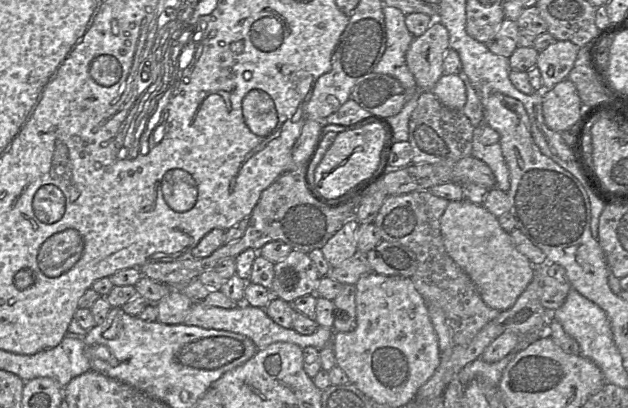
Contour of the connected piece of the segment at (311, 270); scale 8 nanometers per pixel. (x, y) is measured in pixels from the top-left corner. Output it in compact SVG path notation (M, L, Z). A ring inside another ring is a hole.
M291 250L282 260L274 264L274 278L271 285L273 297L287 302L315 294L320 275L307 253Z

